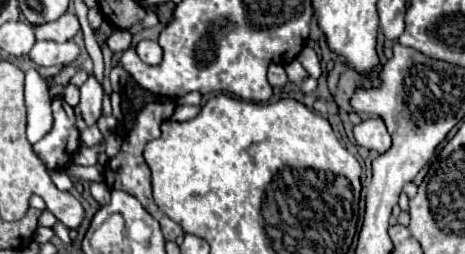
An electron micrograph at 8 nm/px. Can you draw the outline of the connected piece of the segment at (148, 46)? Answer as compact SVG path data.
M142 40L136 44L136 52L140 56L142 62L150 64L150 66L156 66L162 62L162 48L158 42L152 42L152 40Z

